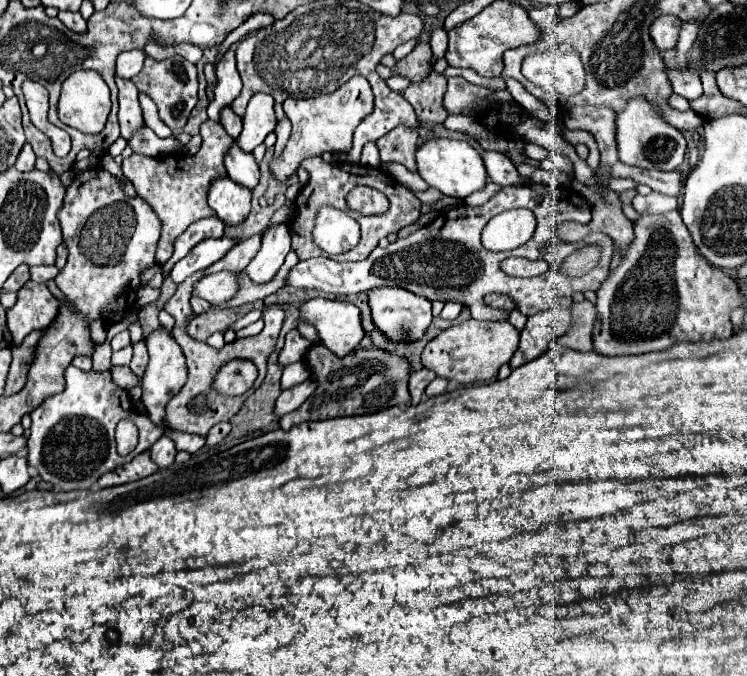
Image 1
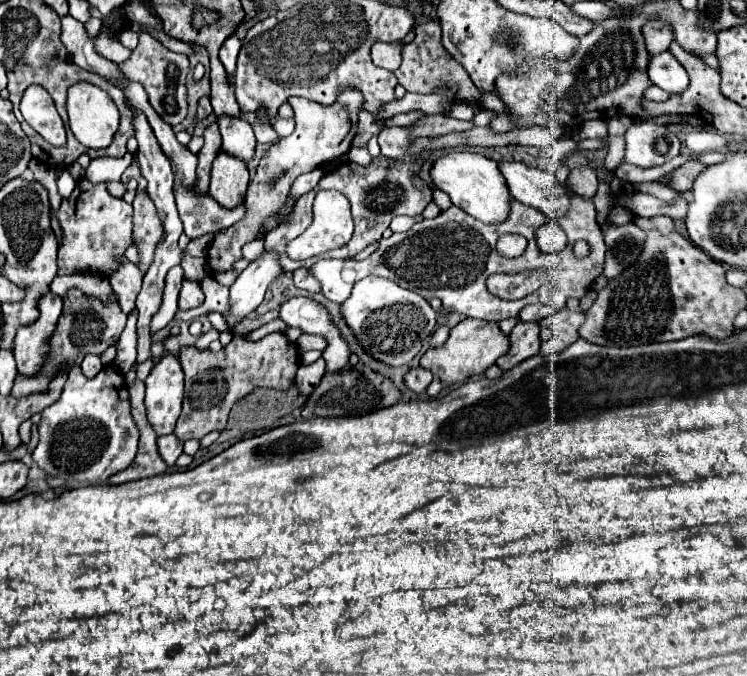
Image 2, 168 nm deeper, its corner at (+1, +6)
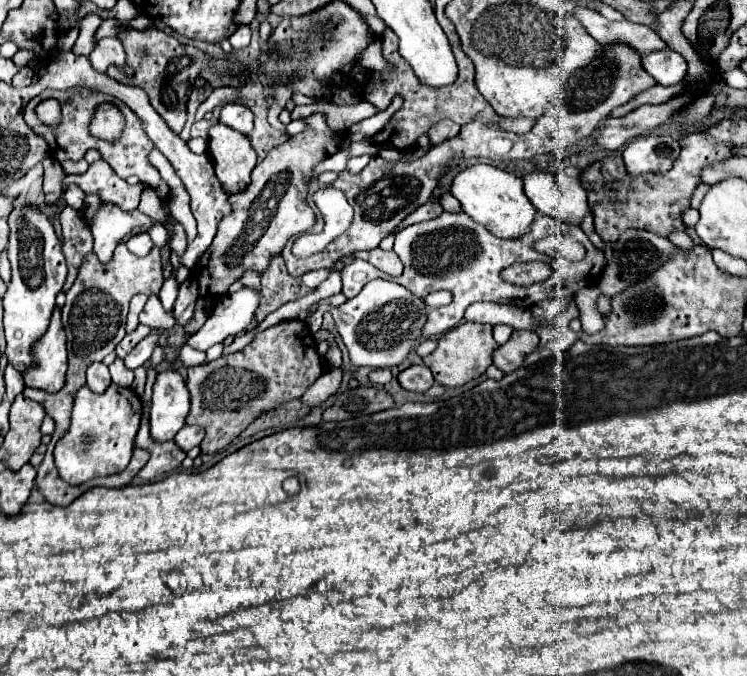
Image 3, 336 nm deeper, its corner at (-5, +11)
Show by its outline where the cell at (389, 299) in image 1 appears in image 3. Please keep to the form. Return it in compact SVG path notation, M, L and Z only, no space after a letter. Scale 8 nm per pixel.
M373 280L361 290L359 296L347 300L343 306L332 307L320 302L317 310L306 320L309 331L314 334L320 330L323 313L331 310L337 331L349 352L353 370L361 366L391 368L401 364L419 342L421 328L427 320L427 306L423 300L391 280Z

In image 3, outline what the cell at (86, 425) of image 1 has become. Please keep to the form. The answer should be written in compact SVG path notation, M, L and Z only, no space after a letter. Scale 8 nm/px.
M111 384L107 392L93 394L83 386L75 396L71 428L55 446L55 466L69 486L85 484L95 476L111 476L127 468L141 420L141 398L131 388Z

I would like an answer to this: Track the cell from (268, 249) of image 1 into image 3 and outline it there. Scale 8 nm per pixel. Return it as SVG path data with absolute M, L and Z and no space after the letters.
M243 288L235 294L227 294L223 300L219 300L213 314L201 326L201 330L189 336L187 344L195 350L205 352L213 344L219 344L229 336L237 336L245 332L259 306L259 298L261 294L251 288Z

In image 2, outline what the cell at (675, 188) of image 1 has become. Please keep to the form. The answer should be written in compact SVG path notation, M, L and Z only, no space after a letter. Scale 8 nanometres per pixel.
M687 161L683 163L681 167L673 169L669 175L667 175L667 187L679 191L679 193L685 193L691 189L693 185L693 179L705 169L705 165L701 165L699 161Z

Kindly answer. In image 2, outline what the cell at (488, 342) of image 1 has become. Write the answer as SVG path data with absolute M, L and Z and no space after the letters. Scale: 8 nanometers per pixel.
M463 319L453 329L449 339L439 349L427 349L421 357L421 367L431 369L435 377L439 377L443 383L463 383L471 377L481 377L503 353L507 353L511 341L509 335L505 335L497 323L491 321L479 321L479 319Z

